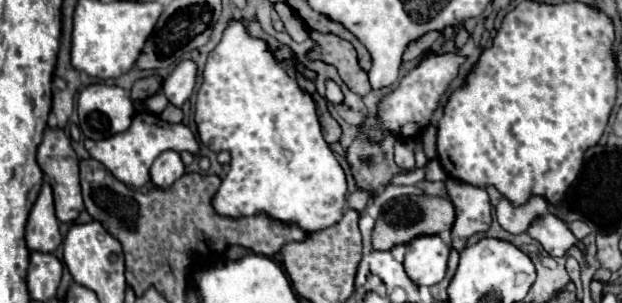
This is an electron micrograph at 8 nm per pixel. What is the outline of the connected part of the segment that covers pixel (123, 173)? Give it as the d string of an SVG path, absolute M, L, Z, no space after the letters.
M139 111L133 117L133 123L125 133L117 133L117 135L111 135L107 139L101 139L101 141L85 139L85 149L93 159L103 163L119 181L125 181L125 185L139 189L139 187L149 183L149 167L163 151L173 149L177 153L189 151L189 153L197 155L199 141L187 125L183 125L183 123L173 125L173 123L159 119L157 115L153 115L149 111Z

